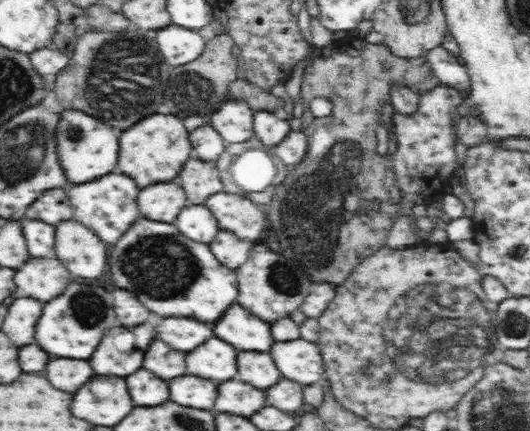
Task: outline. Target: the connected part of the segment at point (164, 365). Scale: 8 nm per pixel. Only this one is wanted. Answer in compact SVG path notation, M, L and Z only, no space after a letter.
M158 340L154 342L154 346L150 346L144 368L158 374L158 378L162 380L178 378L186 374L186 354L172 350L162 340Z

